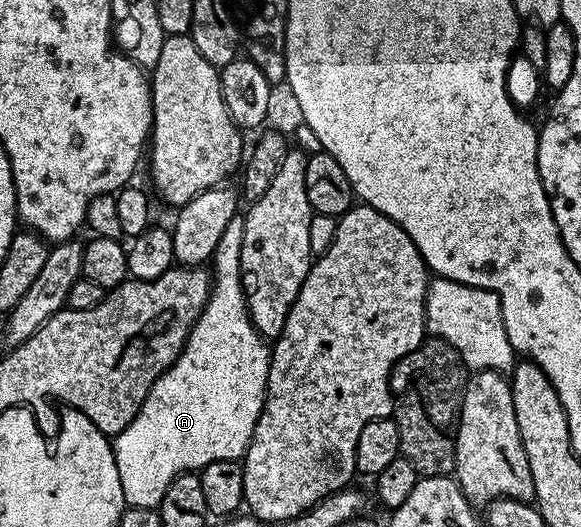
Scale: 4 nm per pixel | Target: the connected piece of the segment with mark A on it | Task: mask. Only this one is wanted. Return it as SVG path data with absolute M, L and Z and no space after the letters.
M236 216L232 219L232 223L228 223L228 227L224 227L224 235L220 235L220 243L216 247L212 258L212 292L204 311L200 315L200 319L196 319L196 323L188 335L186 346L180 351L177 359L160 375L160 379L156 379L156 383L152 383L152 387L148 391L140 411L132 419L132 423L128 423L128 427L124 427L124 431L120 431L113 438L116 471L120 471L120 487L124 487L124 499L131 509L157 510L158 504L164 499L164 491L168 491L168 483L172 483L172 479L176 479L181 473L201 471L204 466L213 461L241 461L246 456L246 449L250 446L250 440L252 439L252 431L260 419L262 408L266 402L271 346L268 344L267 338L256 331L256 327L250 322L250 316L248 315L246 296L242 290L242 280L240 279L240 247L243 243L244 220L241 216Z

